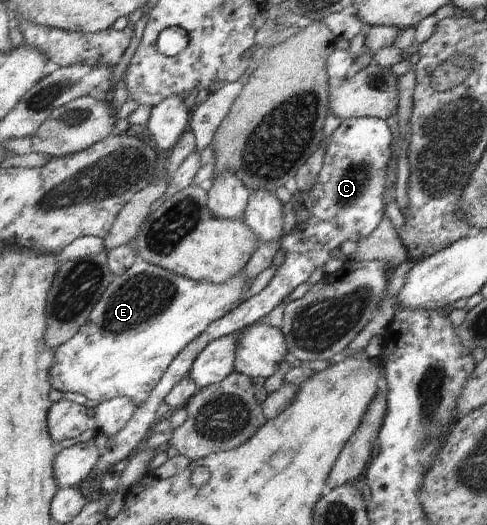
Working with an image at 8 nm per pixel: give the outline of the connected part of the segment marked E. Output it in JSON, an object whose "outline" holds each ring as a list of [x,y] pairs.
{"outline":[[[144,259],[138,260],[124,275],[114,278],[90,315],[88,323],[70,341],[55,348],[56,361],[51,369],[53,388],[61,392],[81,393],[100,404],[114,398],[127,397],[140,407],[146,403],[180,352],[201,336],[210,324],[238,307],[248,293],[250,284],[244,270],[224,284],[215,284],[196,281]]]}

